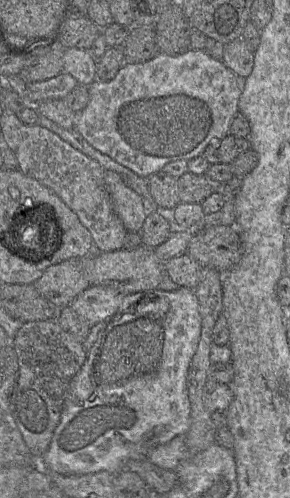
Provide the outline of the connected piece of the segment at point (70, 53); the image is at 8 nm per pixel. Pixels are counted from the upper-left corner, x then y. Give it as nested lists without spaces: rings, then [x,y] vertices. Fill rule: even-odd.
[[[64,49],[63,72],[74,77],[79,85],[90,86],[96,80],[97,60],[90,50]]]

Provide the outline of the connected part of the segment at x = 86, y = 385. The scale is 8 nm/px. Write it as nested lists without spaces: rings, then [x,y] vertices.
[[[179,287],[174,291],[154,289],[125,295],[118,311],[108,319],[96,342],[87,352],[85,362],[70,381],[62,407],[61,419],[54,430],[49,448],[42,456],[42,469],[63,475],[83,475],[107,471],[112,475],[124,470],[128,460],[147,460],[148,455],[158,446],[171,441],[178,435],[186,434],[190,427],[191,406],[187,390],[187,374],[190,363],[198,348],[201,336],[201,315],[194,289]]]

